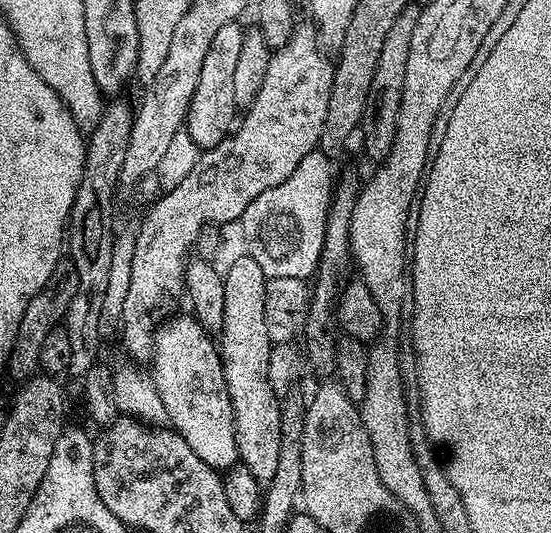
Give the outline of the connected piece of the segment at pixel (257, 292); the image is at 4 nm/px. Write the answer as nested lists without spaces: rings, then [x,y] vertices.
[[[241,253],[229,268],[224,268],[223,278],[223,325],[219,332],[219,350],[233,406],[237,458],[259,484],[267,485],[278,468],[283,403],[271,389],[271,381],[267,381],[269,355],[275,344],[267,333],[266,278],[259,261],[247,253]]]

